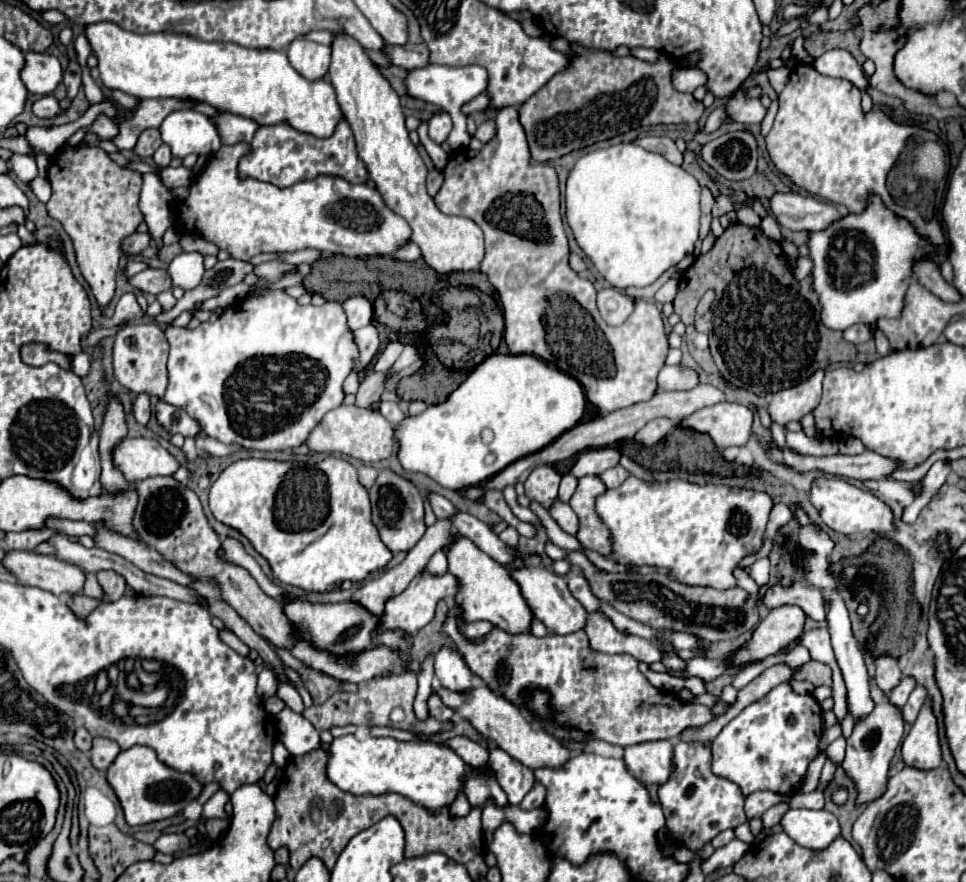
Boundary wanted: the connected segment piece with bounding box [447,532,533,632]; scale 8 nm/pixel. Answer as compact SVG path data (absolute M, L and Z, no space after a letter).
M459 532L449 536L447 546L447 572L453 574L459 584L459 592L455 594L455 606L461 608L459 618L463 618L463 622L487 620L497 628L505 628L505 632L529 632L533 612L529 612L529 606L521 600L521 590L509 572Z

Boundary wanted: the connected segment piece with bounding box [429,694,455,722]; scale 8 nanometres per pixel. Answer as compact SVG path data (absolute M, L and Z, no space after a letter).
M433 694L433 696L429 698L429 716L433 716L435 720L445 722L445 720L451 720L453 714L455 714L455 712L453 712L451 708L445 708L445 704L441 704L441 698L439 698L437 694Z

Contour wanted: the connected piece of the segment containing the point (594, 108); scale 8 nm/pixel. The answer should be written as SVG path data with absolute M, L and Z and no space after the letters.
M571 44L571 48L569 70L553 76L545 88L535 92L519 108L533 160L555 160L631 128L697 122L703 116L703 102L697 102L693 94L677 92L673 88L671 72L677 64L667 54L659 54L659 60L651 64L633 56L615 58L605 50L591 50L579 44Z

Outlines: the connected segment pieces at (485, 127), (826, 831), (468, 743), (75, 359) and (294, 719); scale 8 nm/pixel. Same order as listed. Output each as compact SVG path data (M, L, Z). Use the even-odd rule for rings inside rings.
M485 120L485 122L477 128L477 132L475 132L475 138L481 140L483 144L487 144L489 140L493 140L493 136L495 136L495 122L493 122L493 120Z
M789 808L781 818L781 828L805 848L825 848L841 834L831 812L809 808Z
M453 738L453 740L447 740L445 744L453 744L453 750L467 762L467 764L473 764L475 768L481 768L481 766L487 766L487 760L489 760L489 750L469 738Z
M79 352L79 354L73 354L71 356L71 370L77 374L77 376L85 376L89 372L89 354L87 352Z
M283 708L275 718L279 740L285 744L291 756L301 756L321 746L319 732L301 714L293 712L291 708Z

